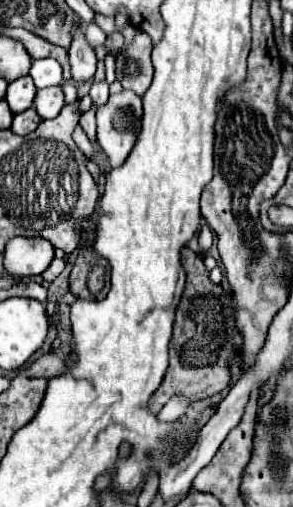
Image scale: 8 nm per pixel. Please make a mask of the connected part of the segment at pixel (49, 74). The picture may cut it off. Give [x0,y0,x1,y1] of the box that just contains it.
[30,59,64,89]

